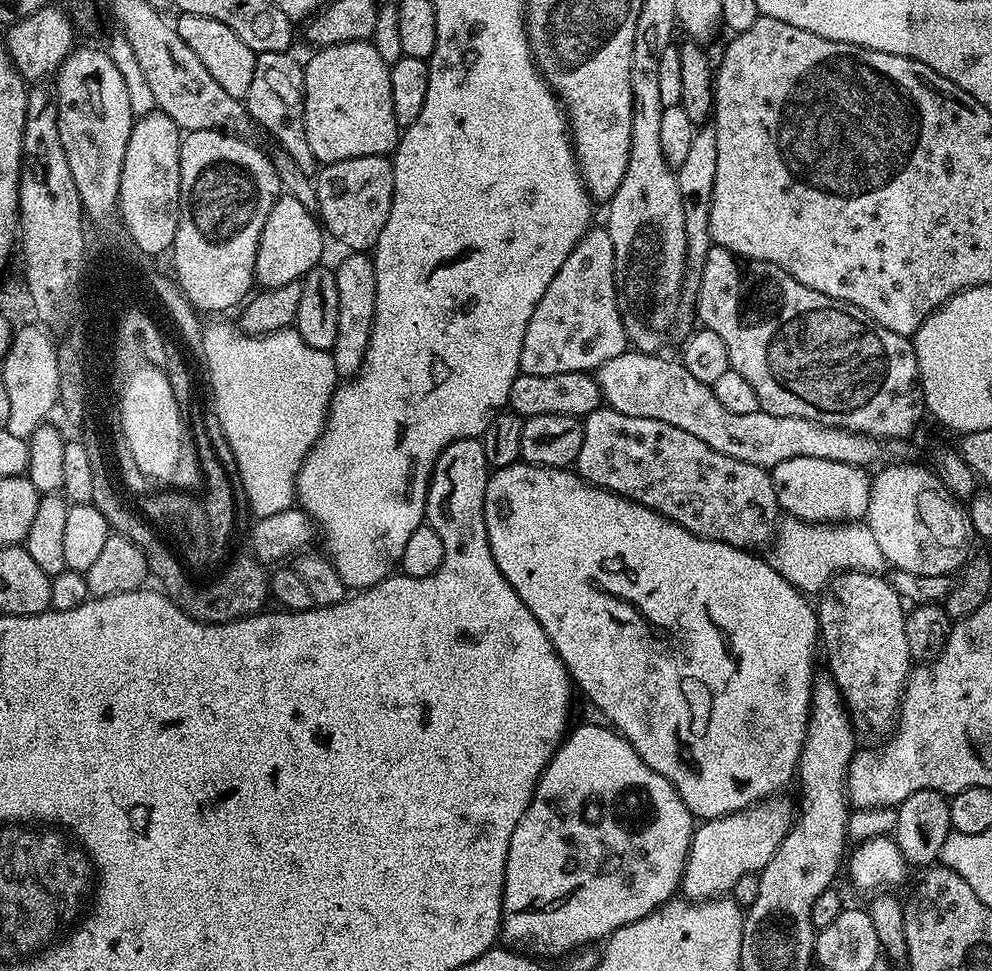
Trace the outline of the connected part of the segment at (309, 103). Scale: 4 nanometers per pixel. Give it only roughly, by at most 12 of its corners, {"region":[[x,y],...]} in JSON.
{"region":[[368,40],[313,52],[304,121],[325,165],[388,156],[390,66]]}

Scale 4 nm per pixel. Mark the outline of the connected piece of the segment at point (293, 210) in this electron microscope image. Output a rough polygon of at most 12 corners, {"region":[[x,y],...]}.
{"region":[[277,196],[258,242],[255,283],[300,280],[324,256],[313,209]]}

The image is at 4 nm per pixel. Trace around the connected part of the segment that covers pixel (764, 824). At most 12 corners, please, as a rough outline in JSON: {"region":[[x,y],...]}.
{"region":[[765,798],[703,821],[679,891],[731,893],[794,827],[788,800]]}

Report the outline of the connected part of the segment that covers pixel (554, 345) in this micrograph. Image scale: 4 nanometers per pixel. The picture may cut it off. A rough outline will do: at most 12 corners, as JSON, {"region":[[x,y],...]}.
{"region":[[589,227],[522,338],[525,376],[629,347],[614,242]]}

